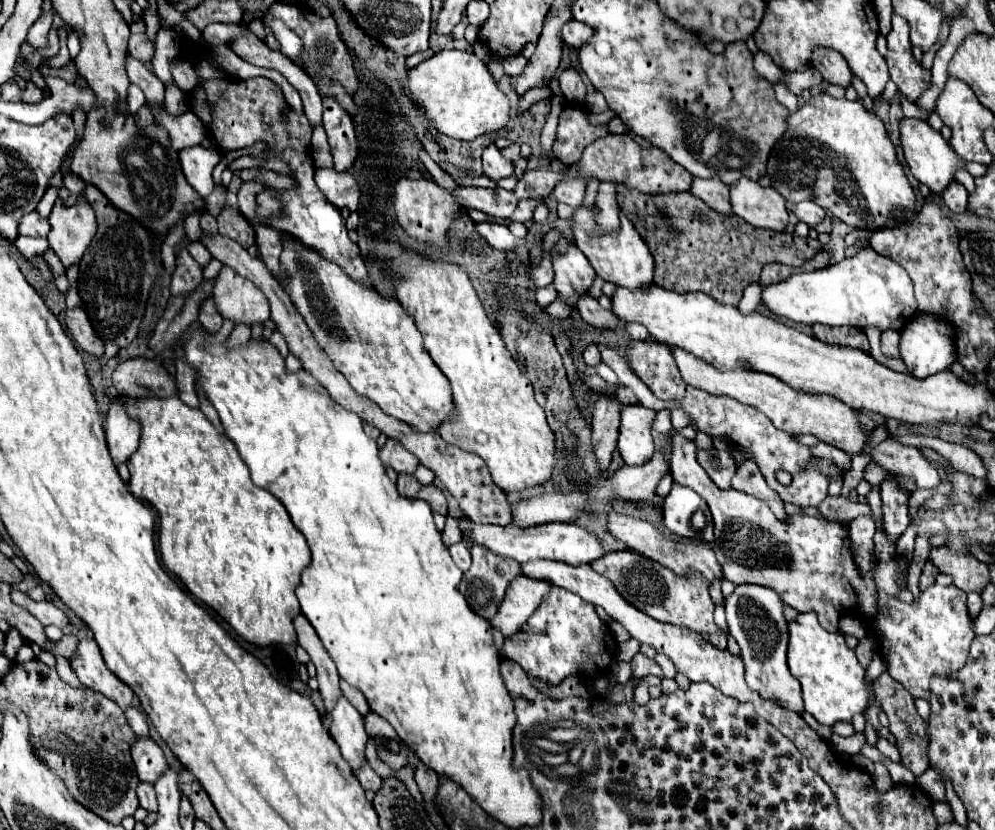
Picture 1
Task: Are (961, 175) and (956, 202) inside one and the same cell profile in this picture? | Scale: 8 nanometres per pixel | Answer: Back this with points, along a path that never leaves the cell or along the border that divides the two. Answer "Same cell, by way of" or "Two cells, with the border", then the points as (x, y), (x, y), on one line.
Two cells, with the border (956, 181), (958, 183), (961, 183), (970, 194)

